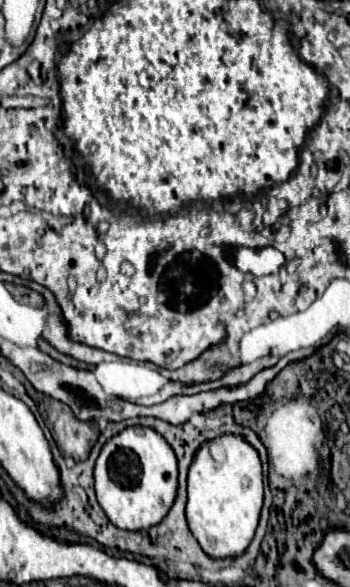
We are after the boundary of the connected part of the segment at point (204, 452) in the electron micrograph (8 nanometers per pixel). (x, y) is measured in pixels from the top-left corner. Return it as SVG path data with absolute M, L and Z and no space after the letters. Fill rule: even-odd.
M237 434L207 440L193 456L187 474L187 524L201 548L213 558L241 554L257 528L263 506L263 466L259 452Z

